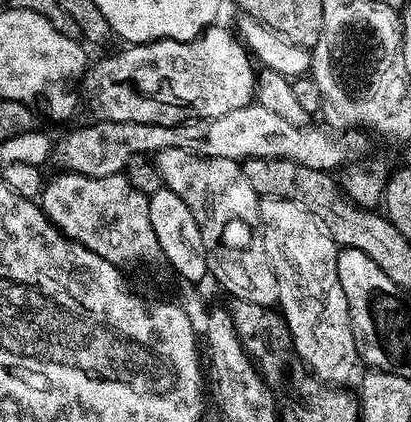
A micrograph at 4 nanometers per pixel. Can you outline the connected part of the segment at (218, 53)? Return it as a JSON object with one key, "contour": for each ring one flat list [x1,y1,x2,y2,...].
{"contour":[[214,24,209,26,200,37,193,38,189,42,163,38,159,41,134,43,133,45,121,48,125,50,121,50,99,61,94,67,92,65,82,77,81,84,83,84,88,94,91,95,98,110,105,113,102,115,105,115,106,119,111,122,157,123,164,126,175,126,181,122,193,121,195,119,218,118,219,116,223,116,223,114,227,114,227,112,243,108,251,104,256,97,257,72,251,68,253,60,243,42,234,34,232,29,229,31,221,25]]}

